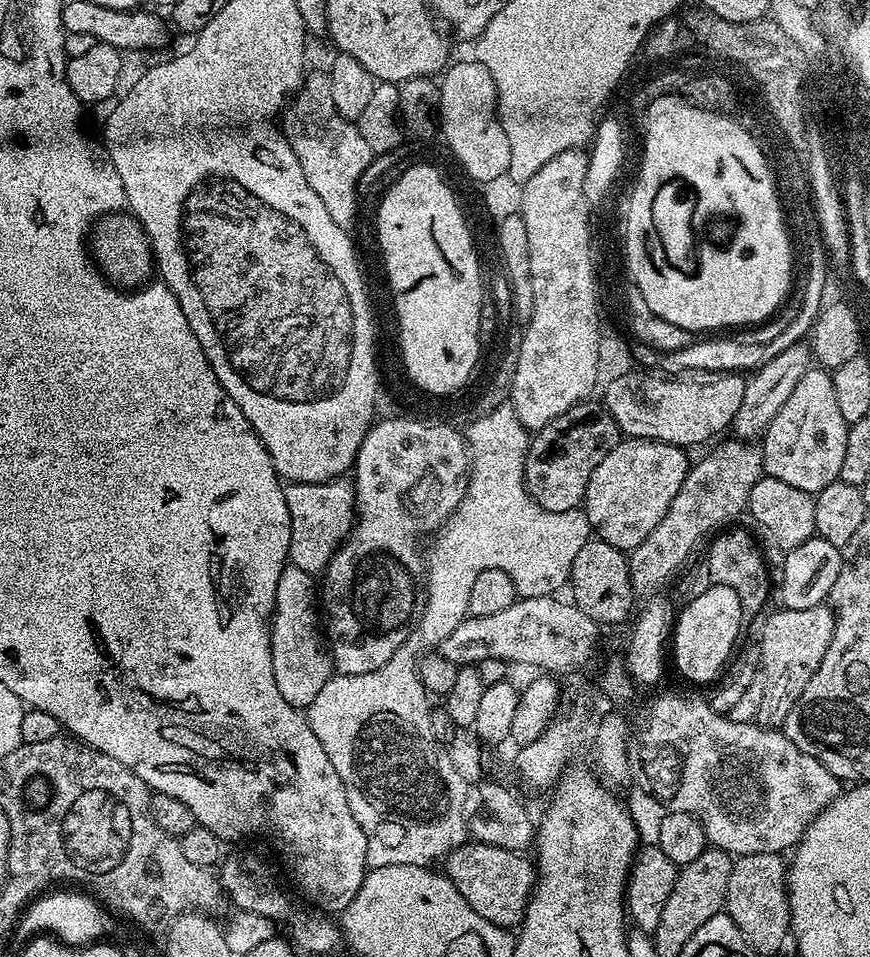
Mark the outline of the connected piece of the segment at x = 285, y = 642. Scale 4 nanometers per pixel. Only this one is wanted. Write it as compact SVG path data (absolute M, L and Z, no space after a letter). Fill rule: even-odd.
M291 562L285 564L282 574L278 578L276 590L276 601L272 611L272 622L270 634L270 646L272 647L272 665L274 666L274 682L278 682L278 690L282 698L290 702L297 710L306 710L318 698L322 686L332 679L334 669L332 657L326 647L325 637L322 635L322 620L318 615L318 596L312 593L313 573L306 570L298 570Z

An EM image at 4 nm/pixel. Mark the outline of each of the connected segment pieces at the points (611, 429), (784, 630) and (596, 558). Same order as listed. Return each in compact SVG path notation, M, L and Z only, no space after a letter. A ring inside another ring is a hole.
M589 398L579 404L575 404L564 414L558 414L546 426L537 429L533 438L529 441L528 451L525 453L524 478L528 492L536 504L542 506L548 512L565 512L571 508L579 509L584 503L586 486L590 482L590 474L598 470L602 458L614 450L622 439L620 427L614 422L614 418L604 407L603 403Z
M827 603L810 606L810 610L781 607L779 611L765 619L764 633L760 639L760 666L762 668L768 664L768 672L772 672L772 680L765 680L764 687L772 688L768 696L784 696L784 688L792 688L792 696L798 699L806 682L810 682L812 670L818 663L817 654L828 648L836 625L836 614Z
M599 538L589 539L582 550L578 550L578 558L574 558L574 566L570 577L571 599L589 618L601 626L620 624L631 617L632 608L632 569L630 560L621 549L610 546Z

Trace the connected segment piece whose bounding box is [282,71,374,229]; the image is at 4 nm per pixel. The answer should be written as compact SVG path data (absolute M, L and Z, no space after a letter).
M309 71L305 75L300 91L295 93L283 113L282 124L292 152L302 166L302 174L306 174L310 182L310 190L322 198L322 206L326 206L330 218L334 218L338 226L351 229L356 220L356 187L364 171L371 166L374 153L366 146L355 123L347 120L338 112L338 106L334 106L330 82L323 71Z

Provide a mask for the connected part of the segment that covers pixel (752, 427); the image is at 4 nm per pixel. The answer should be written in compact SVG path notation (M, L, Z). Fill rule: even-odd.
M801 342L794 346L786 346L786 350L782 350L782 354L770 358L770 362L755 369L744 381L742 406L738 406L738 414L730 425L731 431L736 431L733 433L745 442L752 442L763 437L765 430L768 429L768 424L778 414L778 410L782 410L782 406L786 406L786 398L790 398L794 386L798 386L798 382L802 382L802 374L806 374L813 364L814 357L811 347L807 343Z

